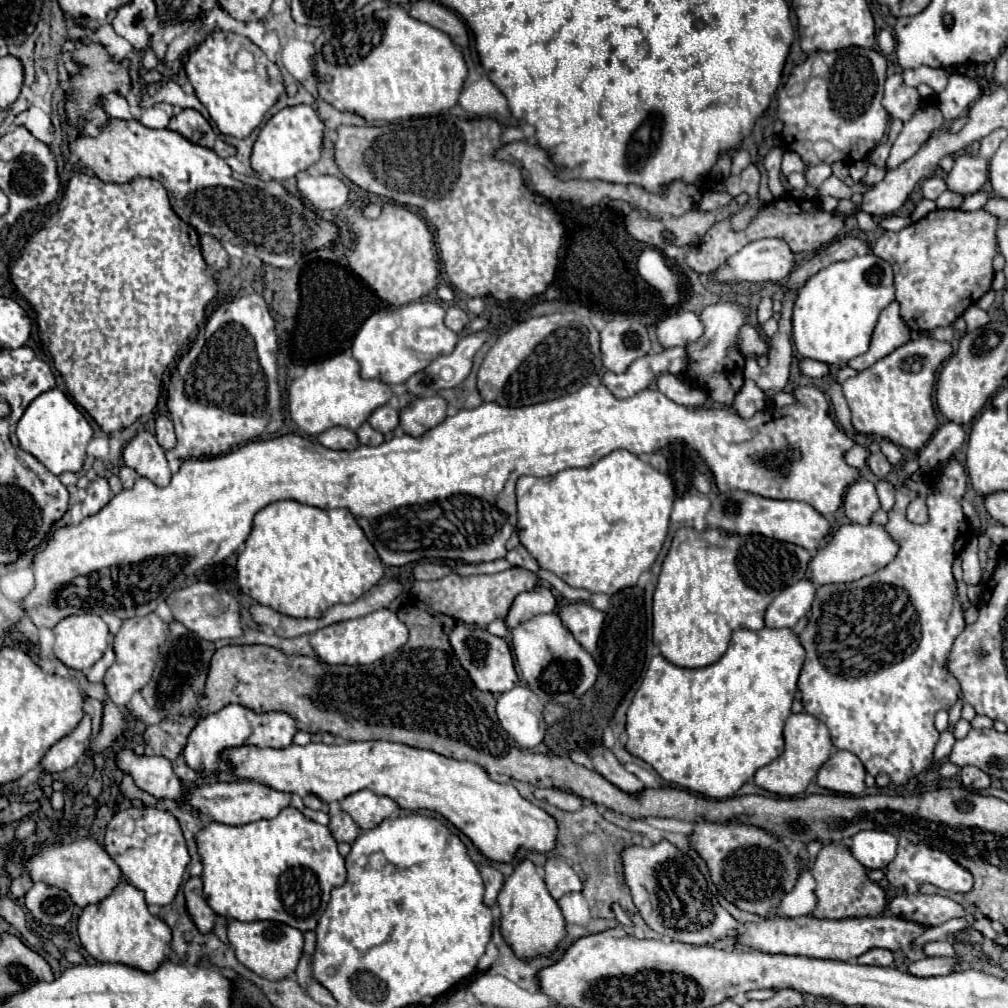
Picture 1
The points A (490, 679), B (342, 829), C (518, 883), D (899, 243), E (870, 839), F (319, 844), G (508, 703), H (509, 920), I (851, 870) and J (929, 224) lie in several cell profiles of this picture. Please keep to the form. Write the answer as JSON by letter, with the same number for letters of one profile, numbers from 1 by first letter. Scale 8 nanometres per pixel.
{"A":1,"B":2,"C":3,"D":4,"E":5,"F":6,"G":7,"H":3,"I":8,"J":4}

